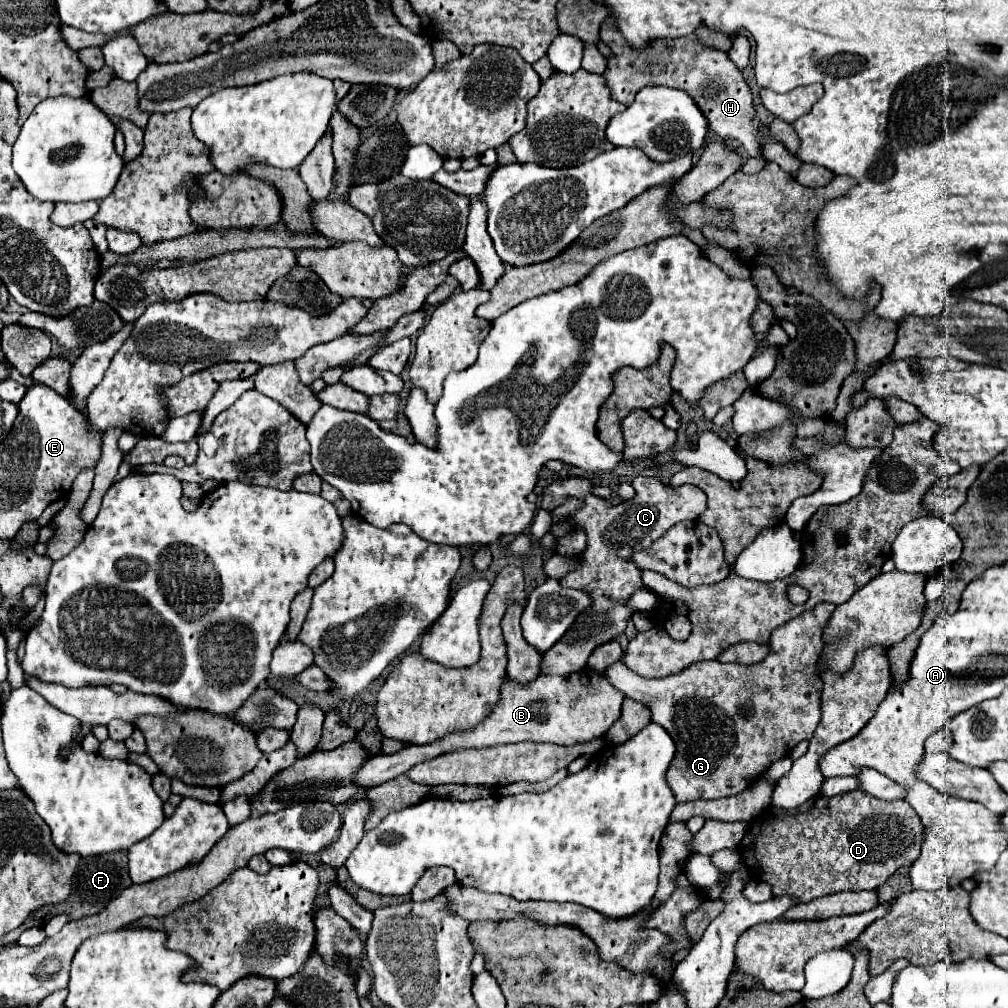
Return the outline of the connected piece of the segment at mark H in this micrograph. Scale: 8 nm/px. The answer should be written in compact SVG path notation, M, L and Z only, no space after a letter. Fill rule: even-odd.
M610 17L600 27L600 39L614 51L614 57L608 59L608 69L604 71L604 75L616 101L630 105L634 101L634 95L646 85L666 85L682 89L698 103L698 107L708 119L710 129L718 137L740 141L750 157L760 155L756 129L760 129L762 125L754 117L750 89L742 79L740 69L730 63L726 53L700 45L694 35L678 39L656 39L646 51L638 53L618 33L614 19Z

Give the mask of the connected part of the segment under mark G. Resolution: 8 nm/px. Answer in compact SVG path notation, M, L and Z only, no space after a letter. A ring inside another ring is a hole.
M818 603L812 611L806 611L808 617L790 619L786 625L772 631L770 653L758 665L736 665L714 661L698 661L686 667L686 671L668 675L666 679L646 679L636 675L618 661L606 667L604 677L612 687L622 691L626 697L640 701L650 707L652 721L662 725L672 739L676 741L676 757L668 769L668 785L672 787L676 801L696 801L696 799L722 799L742 793L752 785L762 771L774 759L790 755L796 743L812 739L814 729L820 721L820 693L822 681L814 673L814 665L822 651L822 629L826 627L836 605Z

